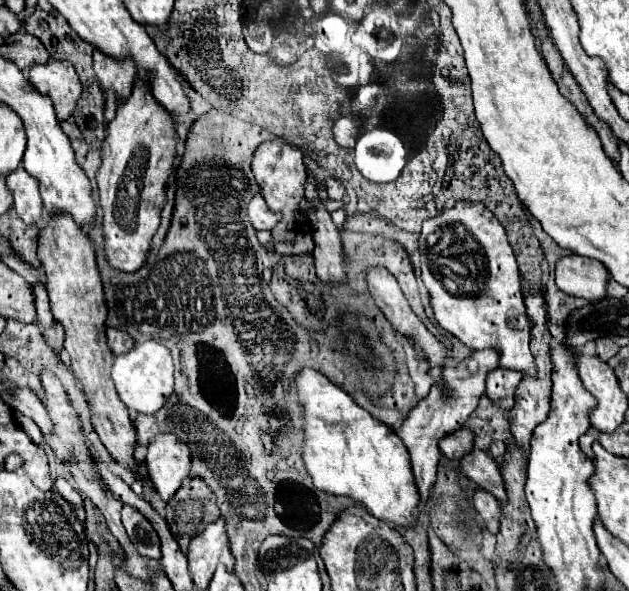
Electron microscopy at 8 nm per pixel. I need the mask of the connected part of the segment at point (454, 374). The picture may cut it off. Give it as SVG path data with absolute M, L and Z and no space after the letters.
M479 350L473 352L469 358L465 358L463 362L459 362L457 368L445 368L441 378L443 382L447 382L447 390L449 390L449 398L443 398L443 394L439 394L439 388L431 388L431 392L427 394L427 398L423 398L407 416L407 422L403 422L397 428L397 436L403 440L403 444L409 450L411 456L411 468L413 468L413 476L415 476L415 484L421 496L421 506L429 500L429 492L435 484L435 474L437 474L437 464L441 458L441 452L437 448L437 442L449 434L459 430L465 420L469 418L469 414L477 408L479 398L485 394L485 376L487 372L495 370L499 362L499 354L495 350Z

